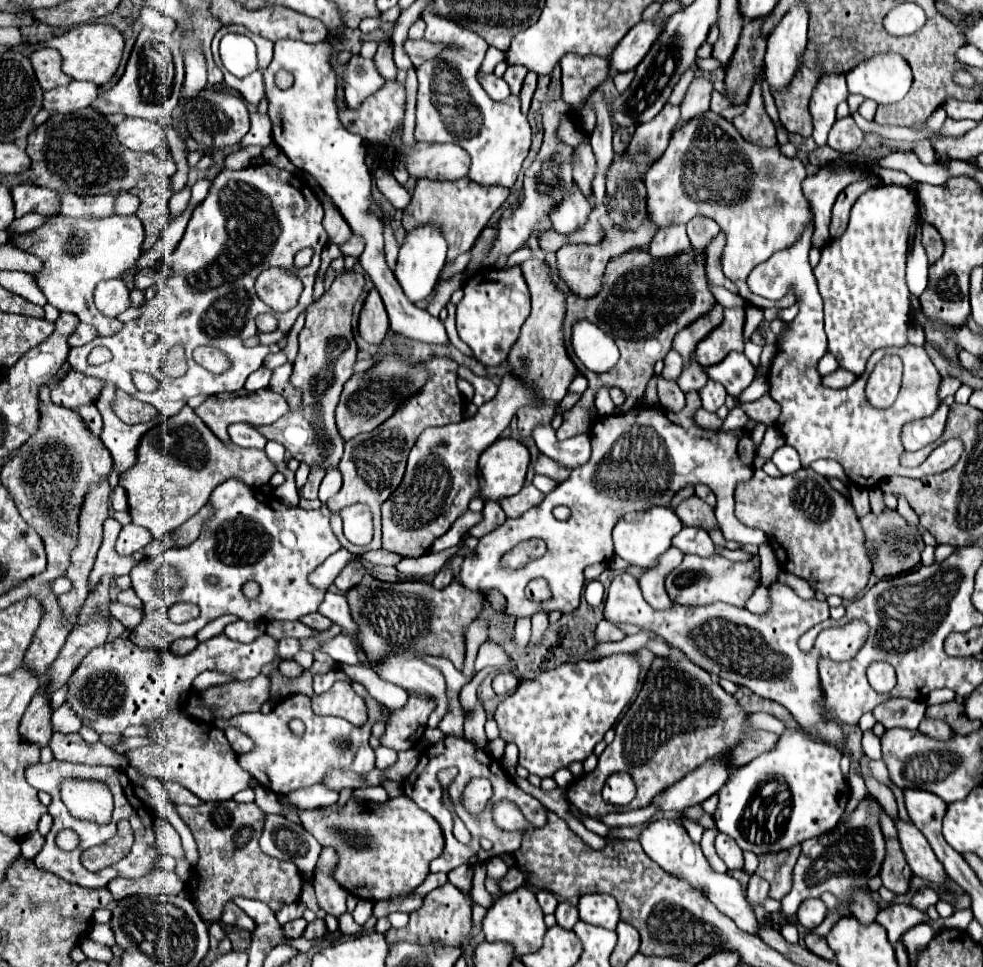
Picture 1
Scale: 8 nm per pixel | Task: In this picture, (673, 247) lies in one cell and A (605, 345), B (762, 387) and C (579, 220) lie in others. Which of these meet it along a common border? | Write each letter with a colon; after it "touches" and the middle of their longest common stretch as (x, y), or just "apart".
A: apart
B: apart
C: apart

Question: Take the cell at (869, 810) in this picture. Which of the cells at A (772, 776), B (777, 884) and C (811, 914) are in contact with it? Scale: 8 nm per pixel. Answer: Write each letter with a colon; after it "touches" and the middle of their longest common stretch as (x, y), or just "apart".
A: touches (812, 837)
B: touches (792, 873)
C: touches (802, 902)

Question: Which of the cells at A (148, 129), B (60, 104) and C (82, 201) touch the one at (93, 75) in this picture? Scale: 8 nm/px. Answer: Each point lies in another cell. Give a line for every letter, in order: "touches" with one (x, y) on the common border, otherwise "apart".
A: apart
B: touches (86, 80)
C: apart

